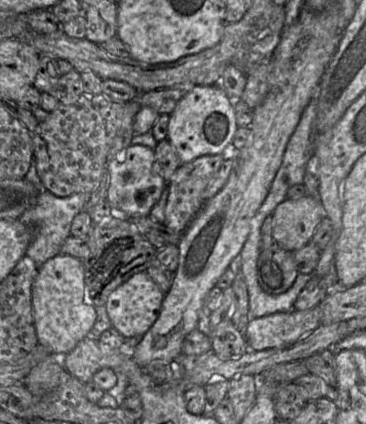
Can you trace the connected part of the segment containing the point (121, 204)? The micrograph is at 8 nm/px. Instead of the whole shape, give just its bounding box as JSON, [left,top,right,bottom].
[107,145,167,217]

